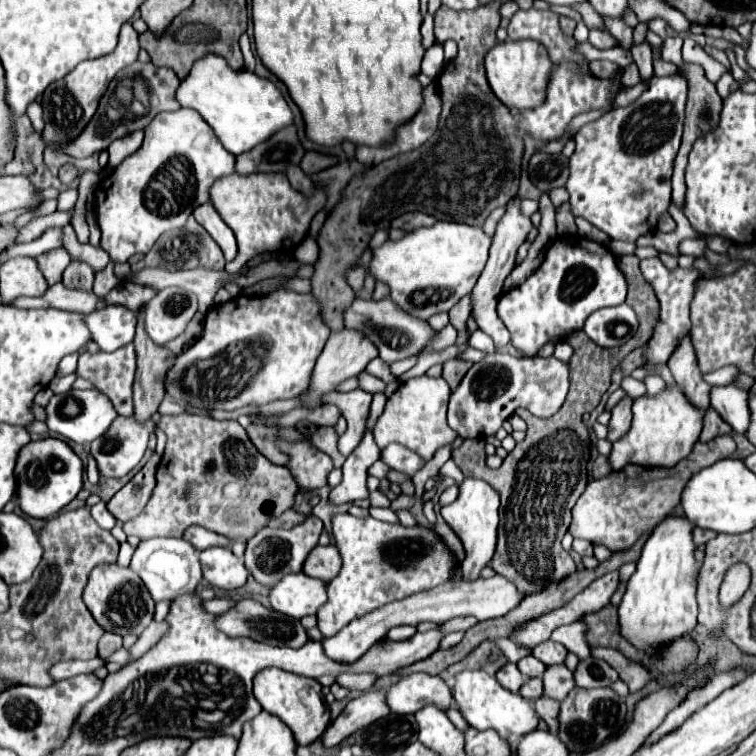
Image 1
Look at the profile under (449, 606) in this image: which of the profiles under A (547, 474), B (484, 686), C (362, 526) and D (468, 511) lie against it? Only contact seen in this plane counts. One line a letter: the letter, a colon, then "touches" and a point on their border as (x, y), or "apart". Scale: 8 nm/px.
A: touches (511, 582)
B: apart
C: touches (385, 605)
D: touches (471, 579)

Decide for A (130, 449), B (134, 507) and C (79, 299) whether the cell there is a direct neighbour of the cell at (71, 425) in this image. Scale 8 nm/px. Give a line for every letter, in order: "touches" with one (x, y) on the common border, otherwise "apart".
A: touches (103, 433)
B: apart
C: apart

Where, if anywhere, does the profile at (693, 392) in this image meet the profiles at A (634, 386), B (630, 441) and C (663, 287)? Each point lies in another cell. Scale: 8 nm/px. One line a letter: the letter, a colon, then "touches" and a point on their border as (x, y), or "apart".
A: apart
B: touches (689, 400)
C: touches (675, 347)

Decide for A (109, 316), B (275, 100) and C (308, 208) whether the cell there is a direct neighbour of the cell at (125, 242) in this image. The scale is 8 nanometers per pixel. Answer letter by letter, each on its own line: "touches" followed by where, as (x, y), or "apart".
A: apart
B: touches (212, 129)
C: touches (216, 181)

